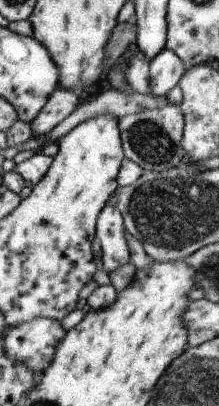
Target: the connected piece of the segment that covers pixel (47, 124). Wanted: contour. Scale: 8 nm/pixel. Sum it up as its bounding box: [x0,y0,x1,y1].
[30,87,79,137]

